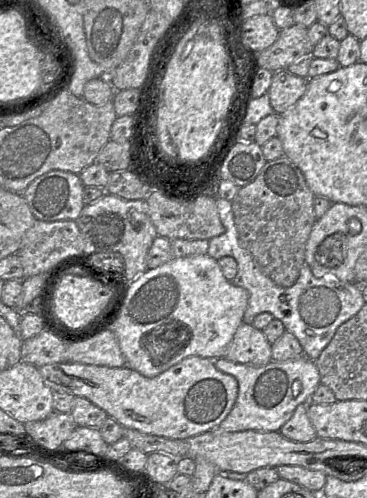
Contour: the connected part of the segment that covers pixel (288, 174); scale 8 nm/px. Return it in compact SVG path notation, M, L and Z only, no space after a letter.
M287 156L266 161L258 176L240 187L232 202L234 222L242 245L250 252L260 270L276 285L291 287L299 277L305 262L305 247L316 217L313 209L314 194L303 173Z

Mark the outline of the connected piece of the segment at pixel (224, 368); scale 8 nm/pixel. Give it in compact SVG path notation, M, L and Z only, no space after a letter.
M305 356L282 362L272 360L265 366L235 363L224 357L214 360L214 364L218 370L235 377L238 382L235 404L218 425L220 430L226 432L279 431L298 405L309 403L312 394L320 385L320 375L315 361Z

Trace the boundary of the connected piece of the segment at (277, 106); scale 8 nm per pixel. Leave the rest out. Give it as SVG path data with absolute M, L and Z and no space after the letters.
M287 69L274 72L267 92L274 113L280 115L292 107L304 95L307 81L307 78L294 75Z

